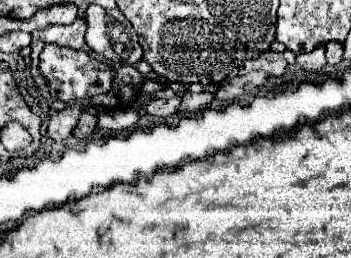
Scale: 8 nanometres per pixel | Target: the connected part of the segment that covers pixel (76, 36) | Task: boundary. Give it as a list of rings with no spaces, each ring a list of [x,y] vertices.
[[[75,19],[71,25],[49,25],[45,29],[31,33],[31,37],[33,37],[33,41],[31,41],[31,49],[33,49],[31,51],[31,73],[33,73],[35,81],[39,81],[43,85],[47,83],[39,71],[39,53],[43,51],[43,47],[47,43],[89,51],[87,43],[85,43],[85,29],[87,29],[85,19]]]

